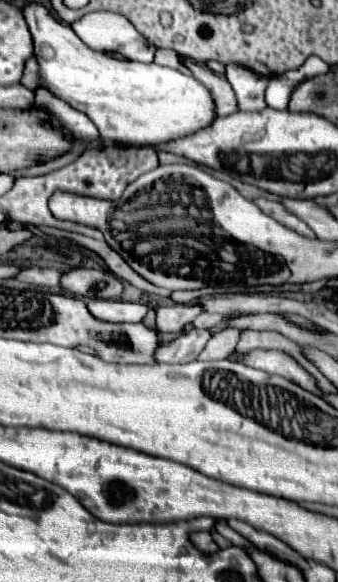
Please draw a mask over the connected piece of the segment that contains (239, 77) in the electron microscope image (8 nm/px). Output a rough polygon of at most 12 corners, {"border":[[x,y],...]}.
{"border":[[226,66],[240,110],[264,110],[268,78]]}

